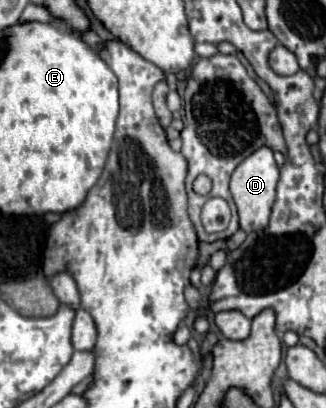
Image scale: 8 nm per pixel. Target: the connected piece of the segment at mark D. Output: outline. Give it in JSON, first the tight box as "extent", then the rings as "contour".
{"extent":[230,146,280,232],"contour":[[[262,146],[256,152],[252,152],[232,172],[230,192],[232,192],[232,198],[234,198],[236,208],[238,208],[240,228],[242,230],[254,232],[254,230],[266,228],[266,224],[270,220],[270,212],[272,212],[272,206],[274,206],[274,200],[276,200],[278,178],[280,178],[280,168],[278,168],[278,164],[274,160],[274,152],[268,146]]]}

